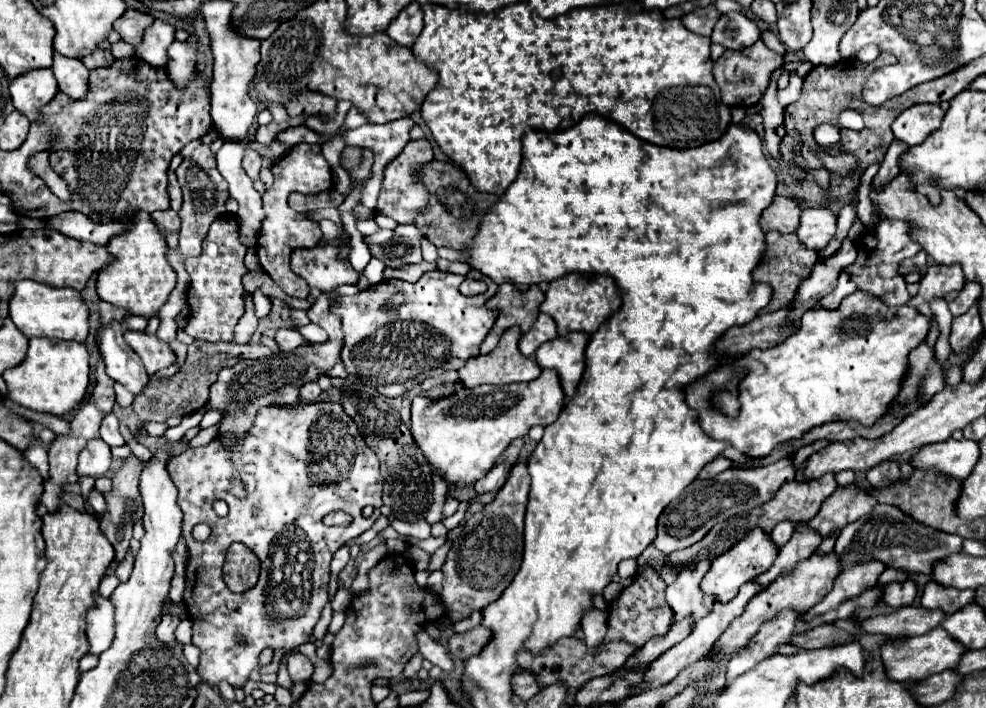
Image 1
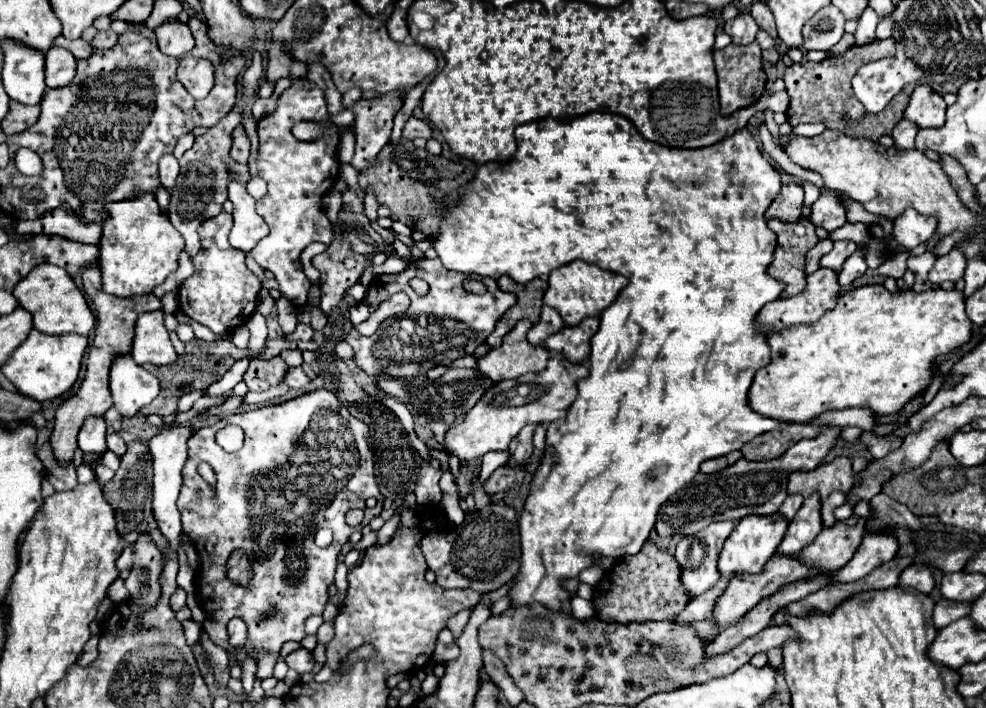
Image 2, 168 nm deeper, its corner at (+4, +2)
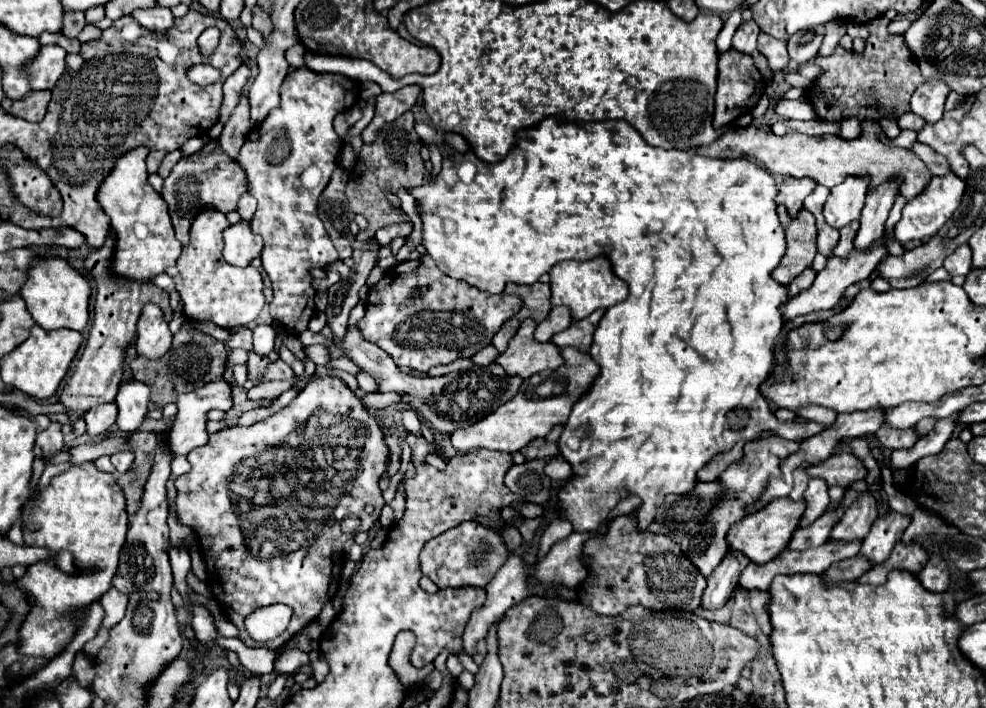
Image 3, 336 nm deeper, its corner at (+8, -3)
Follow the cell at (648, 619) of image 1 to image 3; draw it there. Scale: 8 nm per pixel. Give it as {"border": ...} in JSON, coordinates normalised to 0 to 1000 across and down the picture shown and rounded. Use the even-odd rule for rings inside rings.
{"border":[[[643,727],[625,730],[619,736],[619,747],[613,758],[600,761],[592,770],[592,787],[596,787],[596,815],[584,832],[586,849],[598,855],[609,869],[629,869],[639,855],[653,855],[657,860],[684,860],[704,863],[710,857],[712,838],[716,832],[716,815],[708,801],[694,787],[688,767],[671,753],[649,747]]]}

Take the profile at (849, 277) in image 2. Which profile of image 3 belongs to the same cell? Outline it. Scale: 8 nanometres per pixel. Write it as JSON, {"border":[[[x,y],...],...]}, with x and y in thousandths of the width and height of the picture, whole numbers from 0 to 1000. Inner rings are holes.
{"border":[[[907,250],[905,256],[899,256],[897,261],[890,261],[884,273],[880,273],[872,306],[872,323],[866,338],[868,352],[880,352],[888,338],[897,332],[897,315],[907,290],[907,281],[911,278],[913,258],[915,253]]]}

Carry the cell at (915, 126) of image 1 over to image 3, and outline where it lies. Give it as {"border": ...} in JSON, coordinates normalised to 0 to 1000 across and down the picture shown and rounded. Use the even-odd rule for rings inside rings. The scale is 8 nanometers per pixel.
{"border":[[[941,112],[925,134],[923,154],[929,162],[937,165],[941,174],[949,174],[957,162],[957,143],[959,143],[961,131],[963,131],[963,126],[957,114]]]}

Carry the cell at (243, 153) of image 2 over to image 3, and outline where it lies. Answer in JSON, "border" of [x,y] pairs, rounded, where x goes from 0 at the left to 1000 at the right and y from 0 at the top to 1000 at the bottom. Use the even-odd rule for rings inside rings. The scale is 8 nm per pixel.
{"border":[[[243,131],[241,148],[239,148],[237,160],[233,162],[231,174],[227,177],[227,185],[225,185],[223,196],[221,196],[223,208],[227,210],[227,216],[231,222],[239,225],[243,208],[249,199],[252,185],[254,185],[254,145],[252,145],[252,137],[247,131]]]}

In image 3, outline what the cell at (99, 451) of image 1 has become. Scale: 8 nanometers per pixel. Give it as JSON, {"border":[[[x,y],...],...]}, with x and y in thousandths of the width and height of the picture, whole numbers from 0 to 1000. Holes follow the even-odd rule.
{"border":[[[105,569],[105,572],[99,572],[99,575],[91,578],[85,586],[85,592],[87,592],[87,612],[91,617],[108,612],[108,606],[118,597],[118,589],[120,589],[118,569]]]}

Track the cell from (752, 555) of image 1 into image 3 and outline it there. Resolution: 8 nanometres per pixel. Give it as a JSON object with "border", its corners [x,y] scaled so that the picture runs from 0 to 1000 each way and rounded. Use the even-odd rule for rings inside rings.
{"border":[[[789,702],[783,705],[777,716],[773,716],[771,722],[753,730],[751,736],[746,736],[746,742],[742,742],[742,747],[738,750],[738,770],[740,775],[753,778],[763,795],[779,795],[781,790],[785,790],[795,770],[799,770],[799,764],[803,761],[803,753],[807,750],[813,727],[817,719],[817,708],[803,708],[801,702]]]}

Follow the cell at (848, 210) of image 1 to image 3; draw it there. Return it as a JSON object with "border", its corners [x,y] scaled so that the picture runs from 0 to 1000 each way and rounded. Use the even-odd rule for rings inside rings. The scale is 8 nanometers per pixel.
{"border":[[[819,377],[811,391],[807,391],[807,394],[799,403],[799,419],[805,419],[805,417],[809,417],[811,411],[819,408],[819,405],[824,403],[824,397],[826,397],[826,383]]]}

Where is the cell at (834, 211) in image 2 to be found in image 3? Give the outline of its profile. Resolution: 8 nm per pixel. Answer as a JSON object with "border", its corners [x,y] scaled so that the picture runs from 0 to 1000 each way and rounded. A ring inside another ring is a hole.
{"border":[[[860,250],[856,258],[842,267],[842,278],[836,290],[838,315],[846,323],[860,318],[872,306],[876,292],[876,278],[880,273],[880,250]]]}

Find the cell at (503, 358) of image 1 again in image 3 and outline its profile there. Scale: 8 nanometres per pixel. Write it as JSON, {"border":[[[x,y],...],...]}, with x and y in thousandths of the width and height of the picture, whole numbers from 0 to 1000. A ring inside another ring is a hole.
{"border":[[[531,451],[531,459],[527,459],[523,476],[519,476],[513,499],[505,501],[503,513],[509,516],[515,527],[535,535],[552,521],[564,521],[572,516],[568,493],[558,482],[546,484],[542,479],[542,465],[544,453]]]}

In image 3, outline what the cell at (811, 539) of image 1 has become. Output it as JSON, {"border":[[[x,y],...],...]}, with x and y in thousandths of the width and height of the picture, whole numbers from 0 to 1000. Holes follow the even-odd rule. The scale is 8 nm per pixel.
{"border":[[[822,677],[819,691],[815,694],[815,705],[817,705],[819,716],[817,716],[817,725],[815,725],[813,736],[811,736],[811,742],[819,742],[819,739],[828,736],[838,722],[840,710],[842,710],[838,679],[834,679],[834,677]]]}

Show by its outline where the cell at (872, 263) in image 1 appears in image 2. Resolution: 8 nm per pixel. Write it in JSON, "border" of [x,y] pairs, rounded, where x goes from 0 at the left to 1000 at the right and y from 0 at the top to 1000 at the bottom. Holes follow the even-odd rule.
{"border":[[[921,294],[913,308],[907,311],[905,336],[911,347],[923,356],[931,345],[941,342],[947,333],[947,328],[949,328],[949,308],[933,305],[931,299],[925,299],[925,294]]]}

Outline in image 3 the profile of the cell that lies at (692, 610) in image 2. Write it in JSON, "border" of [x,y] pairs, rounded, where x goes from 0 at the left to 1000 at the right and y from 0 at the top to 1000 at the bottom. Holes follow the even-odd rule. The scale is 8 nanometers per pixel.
{"border":[[[740,778],[732,795],[724,804],[724,809],[718,815],[718,829],[712,843],[712,857],[714,860],[730,860],[742,840],[742,835],[748,826],[751,809],[757,804],[761,790],[755,781]]]}

